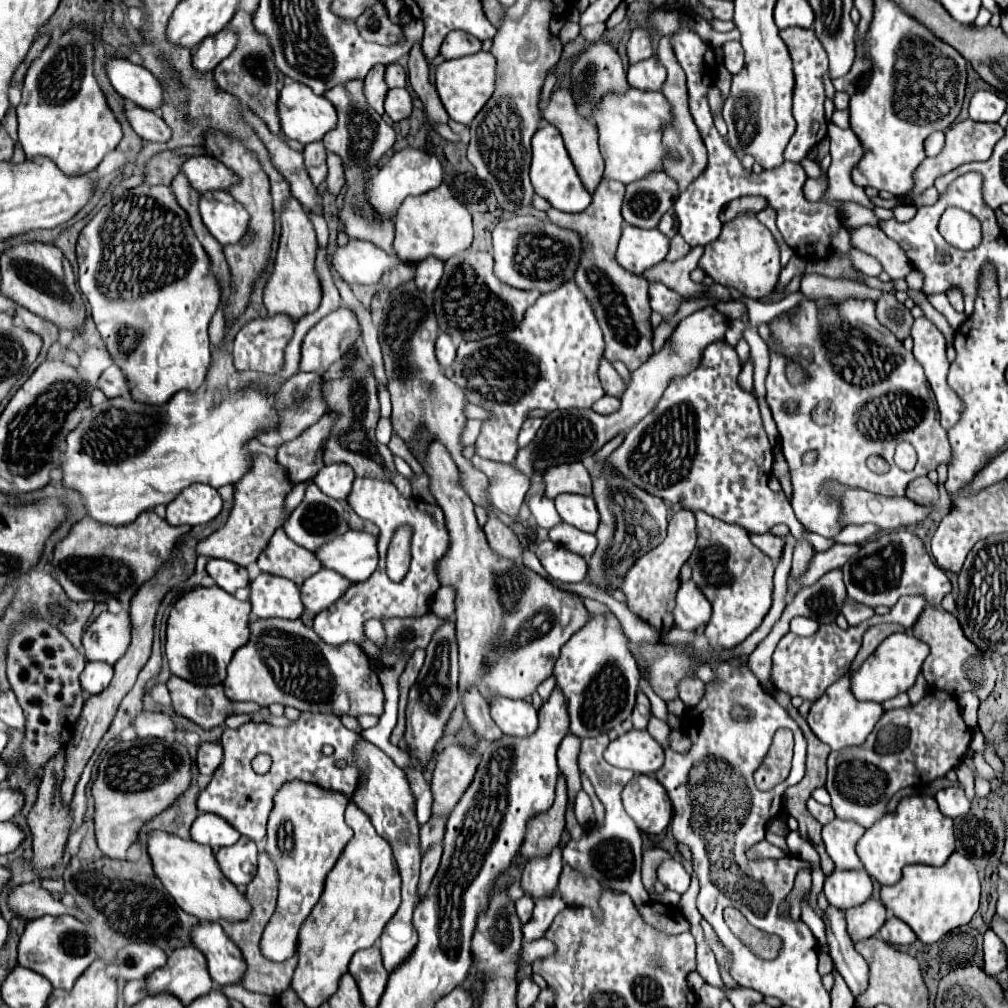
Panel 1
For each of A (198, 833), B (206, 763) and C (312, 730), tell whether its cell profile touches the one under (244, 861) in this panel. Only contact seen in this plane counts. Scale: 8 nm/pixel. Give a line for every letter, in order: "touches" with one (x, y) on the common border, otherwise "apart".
A: touches (228, 845)
B: apart
C: touches (251, 839)

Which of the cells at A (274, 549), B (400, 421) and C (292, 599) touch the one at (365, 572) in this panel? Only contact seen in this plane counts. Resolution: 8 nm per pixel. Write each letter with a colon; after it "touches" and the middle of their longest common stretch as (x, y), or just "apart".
A: touches (319, 559)
B: apart
C: apart

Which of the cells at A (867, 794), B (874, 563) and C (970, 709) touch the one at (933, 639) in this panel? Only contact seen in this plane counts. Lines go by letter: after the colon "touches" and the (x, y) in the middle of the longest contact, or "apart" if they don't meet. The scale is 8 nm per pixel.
A: touches (944, 691)
B: touches (933, 607)
C: touches (973, 693)

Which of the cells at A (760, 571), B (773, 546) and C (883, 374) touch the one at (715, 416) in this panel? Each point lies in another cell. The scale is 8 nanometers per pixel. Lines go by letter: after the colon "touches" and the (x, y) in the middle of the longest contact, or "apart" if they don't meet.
A: touches (724, 521)
B: touches (759, 533)
C: touches (796, 517)

